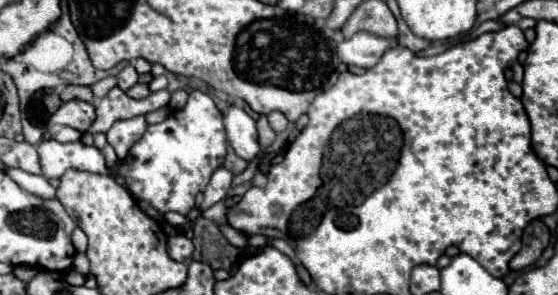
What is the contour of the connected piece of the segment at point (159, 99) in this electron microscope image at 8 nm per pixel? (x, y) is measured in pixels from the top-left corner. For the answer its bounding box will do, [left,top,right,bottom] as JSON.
[88,87,170,133]

